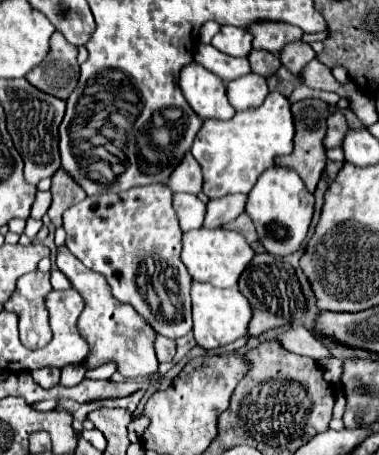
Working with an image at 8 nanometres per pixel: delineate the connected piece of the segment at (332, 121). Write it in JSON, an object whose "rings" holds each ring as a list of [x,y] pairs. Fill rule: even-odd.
{"rings":[[[341,111],[333,113],[327,121],[327,137],[325,137],[325,147],[327,149],[333,149],[333,147],[341,147],[343,143],[343,137],[347,135],[349,127],[347,127],[347,121],[345,121],[345,115]]]}

